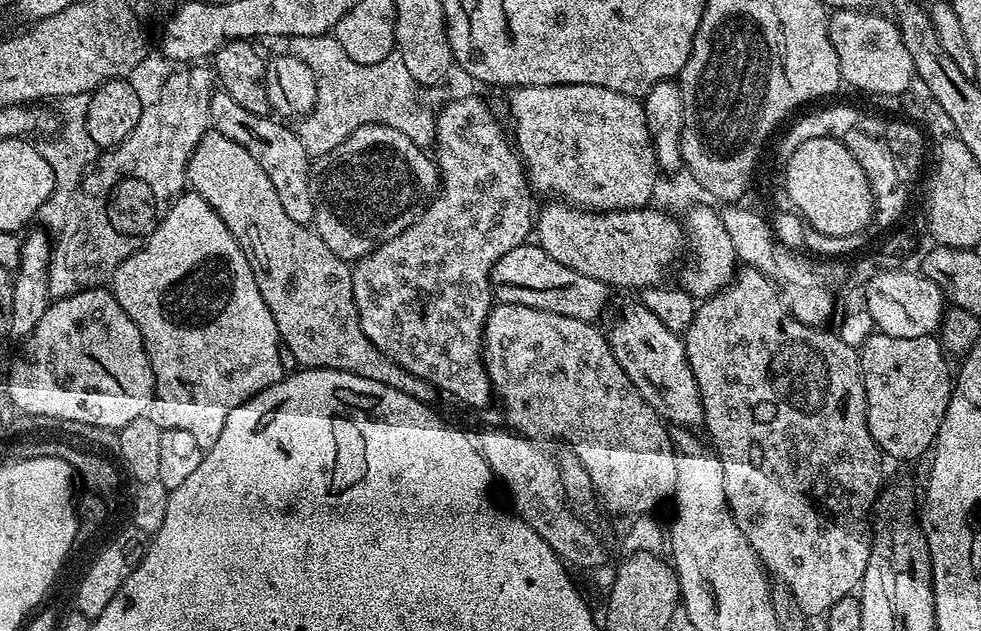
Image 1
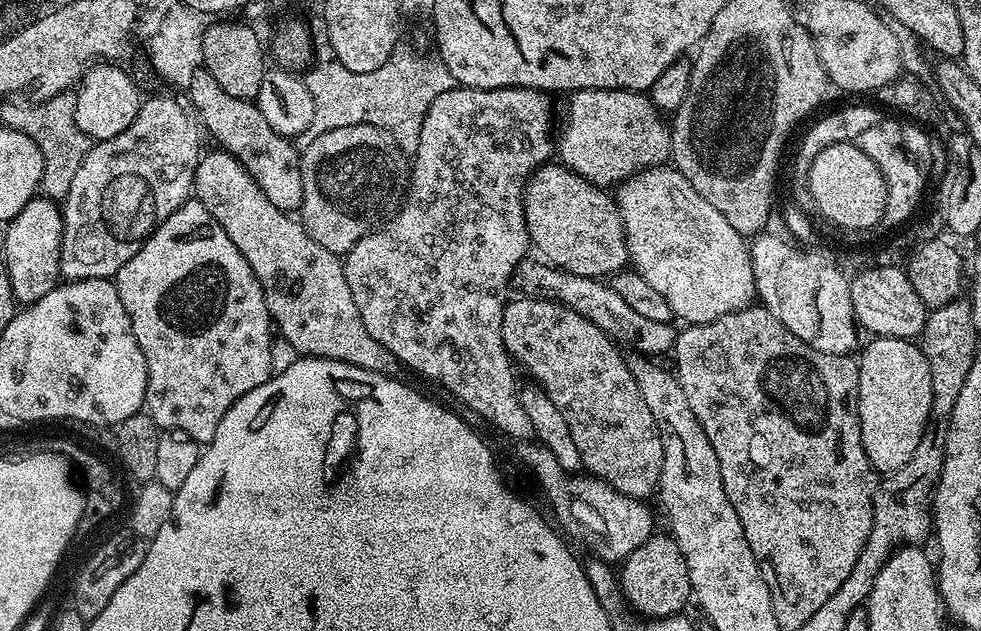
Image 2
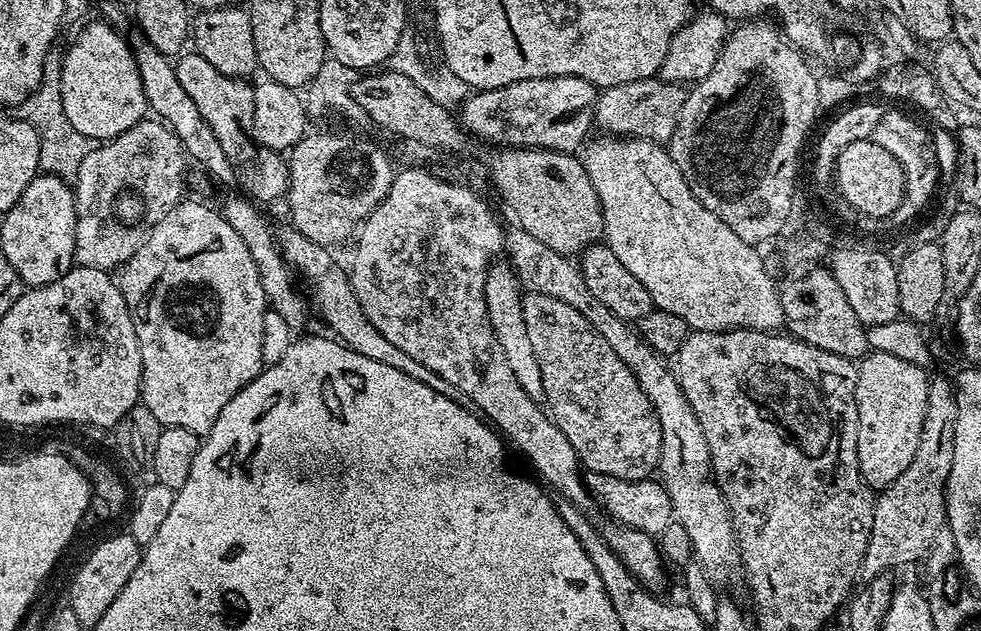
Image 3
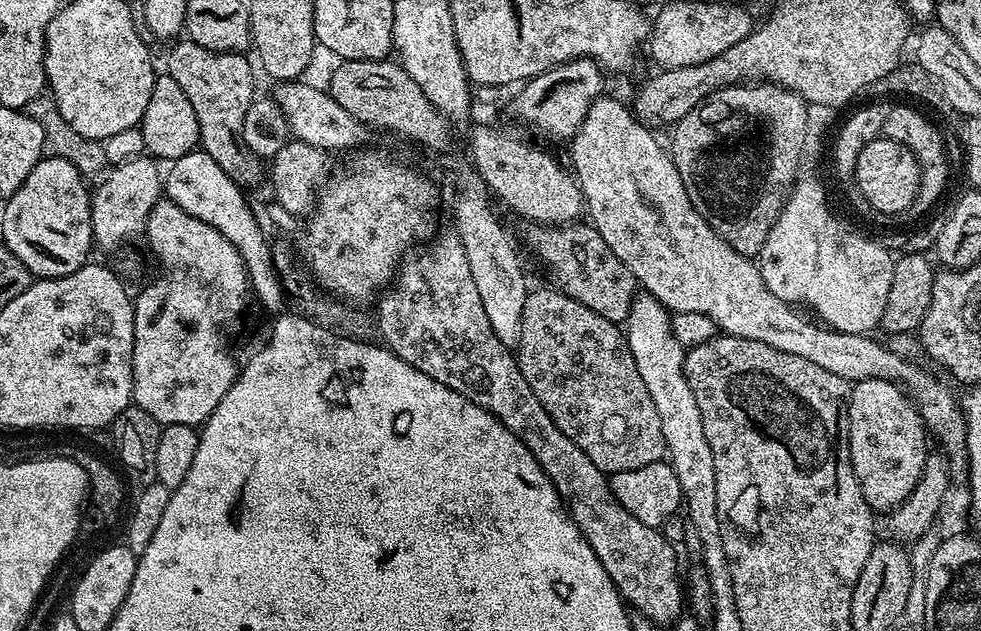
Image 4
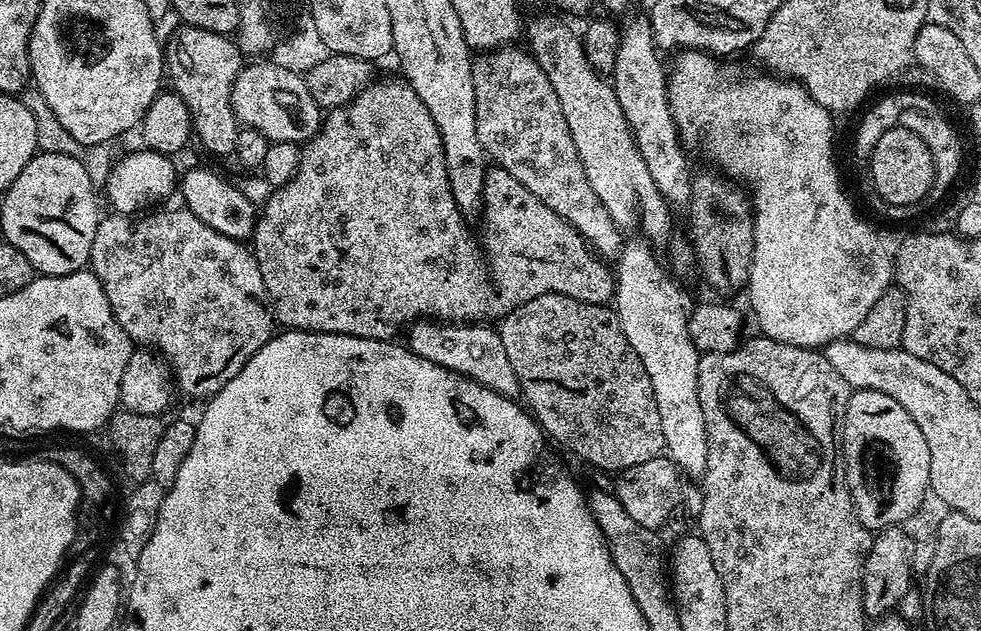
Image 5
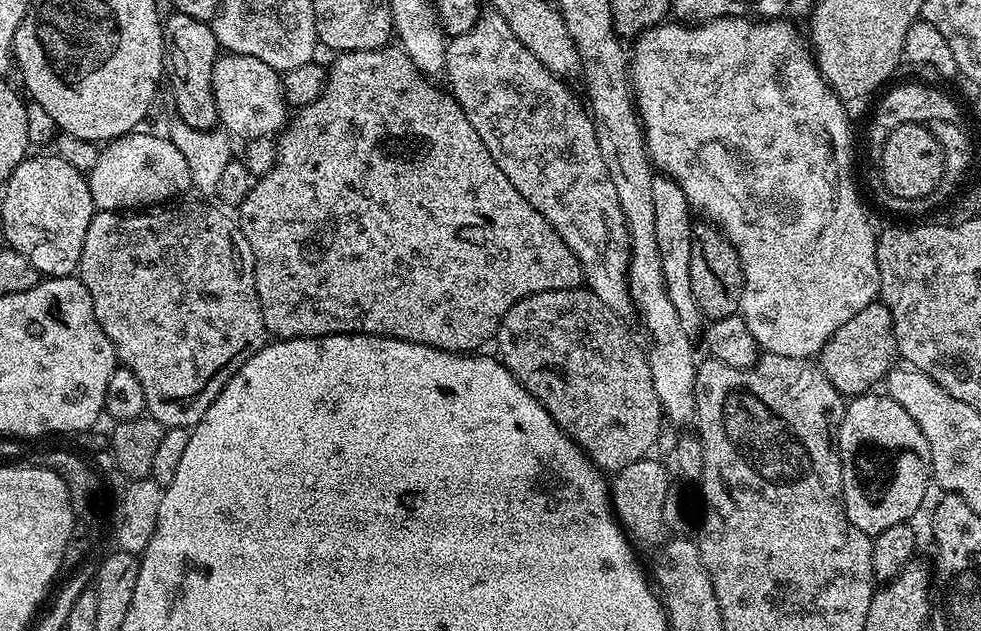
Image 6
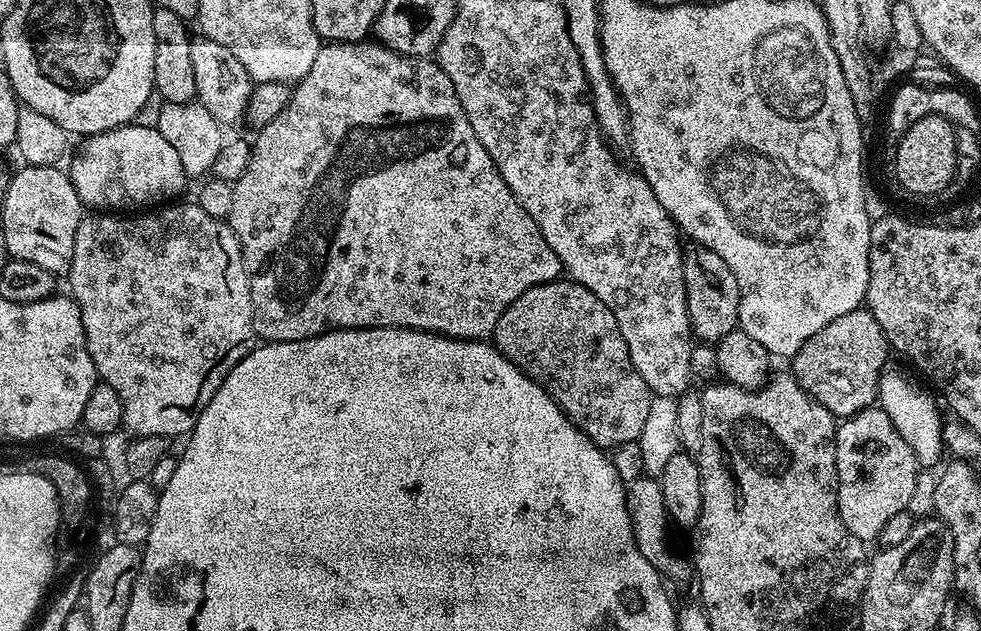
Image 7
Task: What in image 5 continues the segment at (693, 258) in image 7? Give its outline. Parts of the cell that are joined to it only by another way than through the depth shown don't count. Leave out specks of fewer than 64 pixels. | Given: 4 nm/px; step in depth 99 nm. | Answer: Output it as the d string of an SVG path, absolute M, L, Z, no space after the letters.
M719 171L704 172L695 177L692 182L692 196L688 199L688 224L692 227L691 249L694 251L695 261L700 262L700 272L704 280L712 288L720 292L736 292L747 285L752 265L752 247L754 246L754 222L752 221L752 205L745 189L739 183Z

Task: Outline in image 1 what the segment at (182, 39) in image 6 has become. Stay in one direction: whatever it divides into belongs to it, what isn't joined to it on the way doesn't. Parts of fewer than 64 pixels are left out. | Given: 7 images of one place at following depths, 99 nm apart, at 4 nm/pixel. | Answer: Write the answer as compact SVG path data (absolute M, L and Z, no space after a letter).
M223 90L213 91L210 98L211 127L221 132L230 142L238 142L262 166L266 178L270 178L274 191L286 209L286 215L294 218L294 222L311 225L313 223L314 202L312 201L312 164L306 149L302 146L297 133L287 128L287 123L273 118L271 115L259 116L250 114L243 106L238 106L230 94Z

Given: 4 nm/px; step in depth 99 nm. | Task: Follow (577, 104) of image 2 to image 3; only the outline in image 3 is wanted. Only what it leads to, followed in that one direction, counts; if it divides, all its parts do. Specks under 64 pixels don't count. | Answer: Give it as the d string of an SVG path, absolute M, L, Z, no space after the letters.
M659 78L622 82L622 86L610 86L596 97L594 124L601 133L614 136L652 140L655 144L667 145L672 139L678 114L684 105L685 89Z

